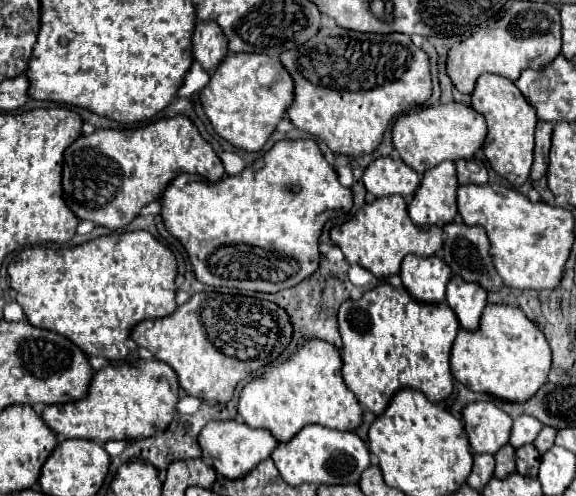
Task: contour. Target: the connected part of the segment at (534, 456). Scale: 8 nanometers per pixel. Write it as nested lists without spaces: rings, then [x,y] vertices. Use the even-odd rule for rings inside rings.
[[[525,445],[517,449],[517,473],[523,477],[537,477],[541,463],[541,453],[533,445]]]

